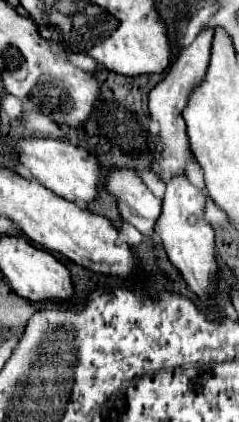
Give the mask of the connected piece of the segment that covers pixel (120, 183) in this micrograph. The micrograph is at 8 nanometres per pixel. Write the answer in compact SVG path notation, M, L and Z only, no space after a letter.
M112 170L106 178L106 190L118 198L120 214L128 224L148 238L158 238L154 224L162 214L162 200L146 188L134 170Z

